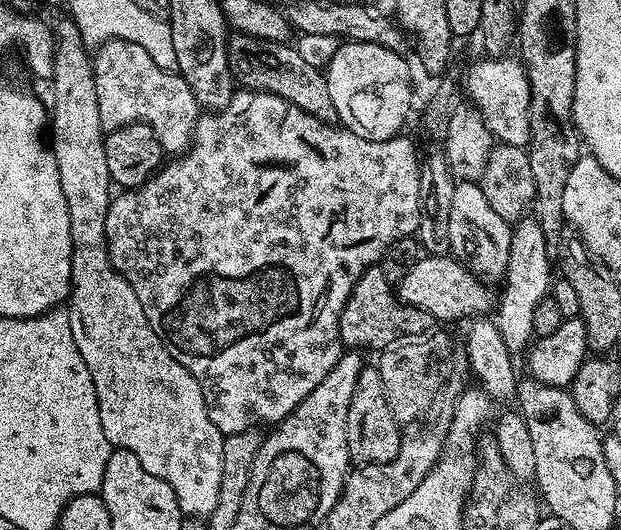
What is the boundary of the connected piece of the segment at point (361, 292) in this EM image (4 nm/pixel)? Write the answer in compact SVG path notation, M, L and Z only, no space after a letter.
M375 264L368 266L360 280L356 280L340 312L338 339L346 348L371 346L374 352L381 352L395 345L394 334L402 335L402 330L418 330L418 326L426 326L429 331L433 331L436 320L432 315L422 318L422 310L415 310L413 306L403 306L398 300L395 287L384 276L381 265Z

